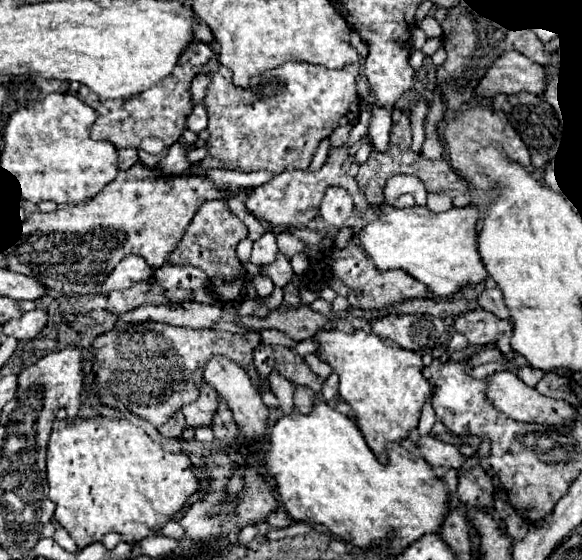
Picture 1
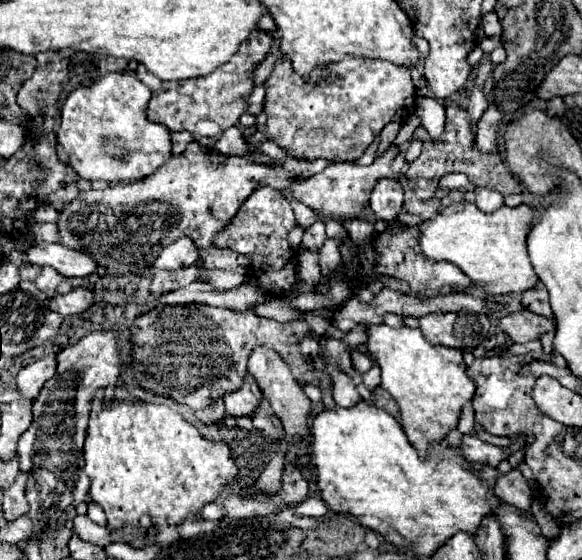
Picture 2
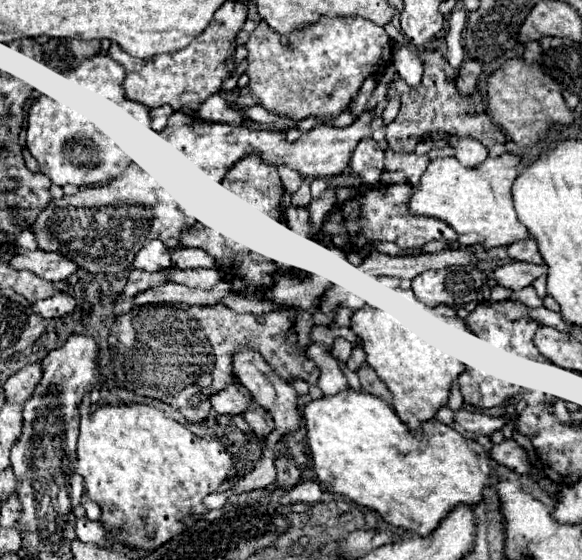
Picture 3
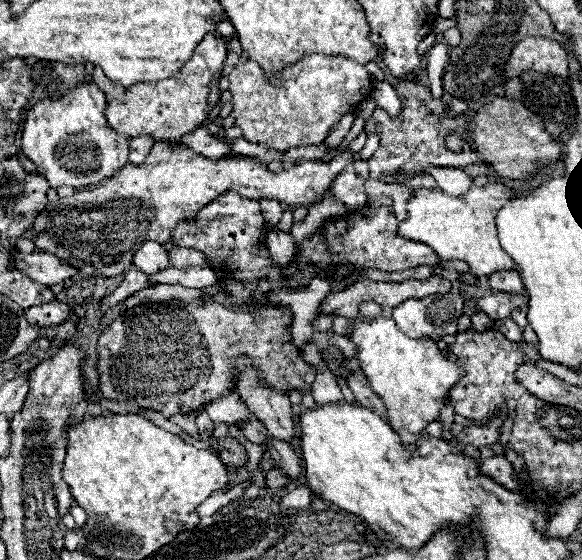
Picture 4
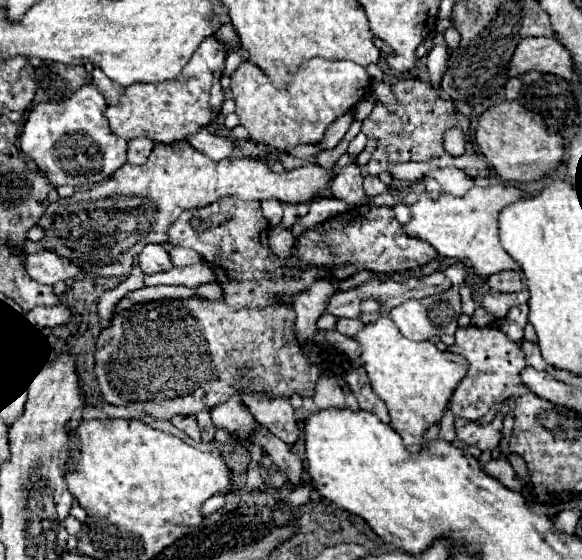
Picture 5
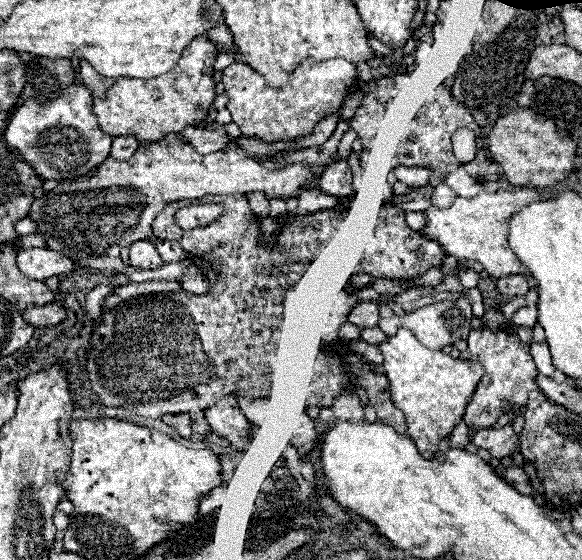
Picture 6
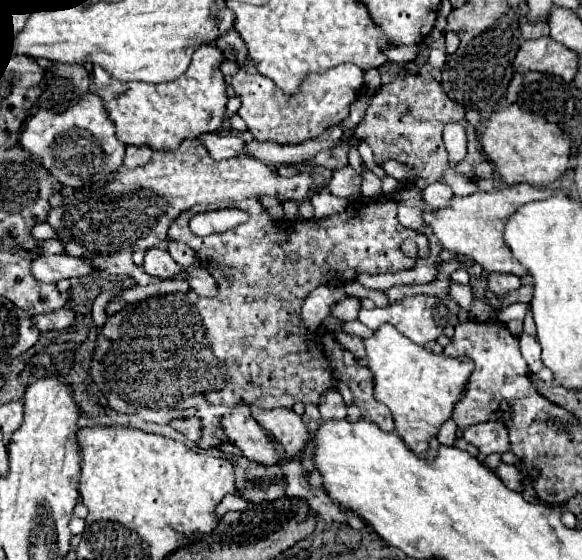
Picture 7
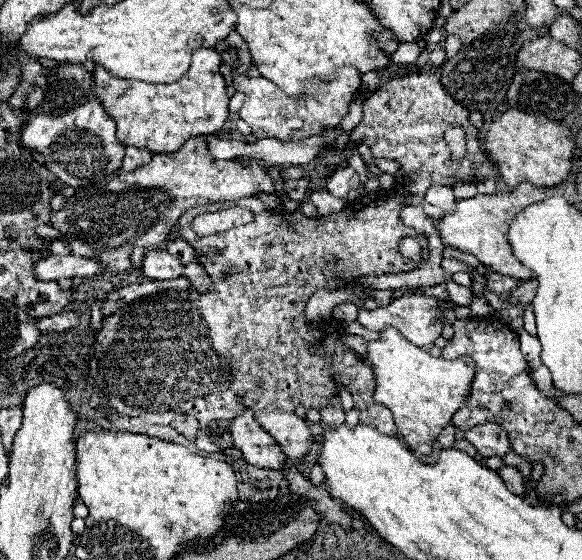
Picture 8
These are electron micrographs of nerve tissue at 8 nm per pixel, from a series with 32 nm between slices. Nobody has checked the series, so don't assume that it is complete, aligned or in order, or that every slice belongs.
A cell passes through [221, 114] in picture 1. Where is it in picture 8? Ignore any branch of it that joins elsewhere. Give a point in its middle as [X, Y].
[269, 111]

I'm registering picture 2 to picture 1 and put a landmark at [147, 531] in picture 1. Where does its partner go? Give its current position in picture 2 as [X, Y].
[180, 512]

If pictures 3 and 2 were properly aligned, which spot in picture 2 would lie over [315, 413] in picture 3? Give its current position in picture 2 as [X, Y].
[327, 427]

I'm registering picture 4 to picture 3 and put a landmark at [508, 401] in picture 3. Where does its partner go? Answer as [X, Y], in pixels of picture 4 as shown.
[498, 412]

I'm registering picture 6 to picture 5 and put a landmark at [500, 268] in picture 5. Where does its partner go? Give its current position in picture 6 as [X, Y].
[508, 271]

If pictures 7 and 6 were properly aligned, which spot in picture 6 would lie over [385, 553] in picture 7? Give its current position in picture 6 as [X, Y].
[394, 557]

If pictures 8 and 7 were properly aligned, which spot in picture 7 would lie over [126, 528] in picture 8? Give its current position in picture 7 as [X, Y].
[126, 528]

